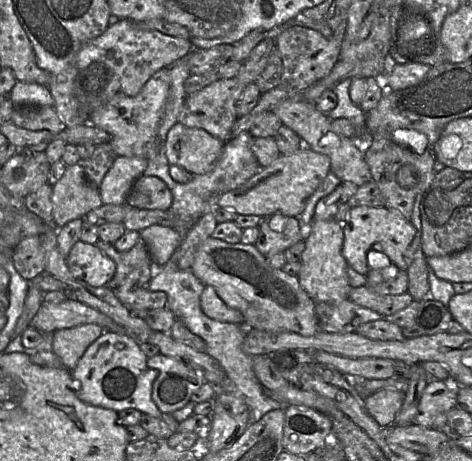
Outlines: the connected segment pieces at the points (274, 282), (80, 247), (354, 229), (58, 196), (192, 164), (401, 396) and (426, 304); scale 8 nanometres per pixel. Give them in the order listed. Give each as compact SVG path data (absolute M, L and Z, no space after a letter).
M210 236L198 248L190 270L204 285L212 286L227 306L242 313L247 329L289 331L303 336L312 336L319 331L314 301L301 287L297 276L270 267L254 244L227 243Z
M78 241L66 258L71 275L92 287L108 287L116 265L96 244Z
M386 205L353 207L343 223L343 234L342 255L347 264L361 275L366 277L375 269L385 271L384 268L391 264L399 270L407 270L407 249L415 237L416 228L398 210Z
M79 163L66 167L63 176L52 186L51 222L57 228L102 206L99 191L86 179Z
M176 123L169 130L165 155L170 165L177 165L193 175L210 171L219 160L224 143L203 129Z
M383 389L367 394L364 404L369 414L382 427L393 425L405 400L405 392Z
M423 300L415 320L402 328L405 339L433 335L448 330L453 320L451 312L437 300Z

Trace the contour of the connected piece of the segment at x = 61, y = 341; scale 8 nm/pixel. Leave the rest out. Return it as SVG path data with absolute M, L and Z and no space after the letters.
M94 324L57 330L53 332L53 351L63 366L72 372L87 348L104 332Z

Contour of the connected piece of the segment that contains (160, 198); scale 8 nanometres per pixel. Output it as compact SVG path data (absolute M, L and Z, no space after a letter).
M141 175L134 182L125 203L137 209L167 210L172 201L172 192L164 181L158 177Z

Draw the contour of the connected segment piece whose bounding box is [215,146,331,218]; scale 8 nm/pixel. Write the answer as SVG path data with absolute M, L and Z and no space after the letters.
M303 146L290 155L280 155L271 165L260 171L240 187L221 194L215 207L226 208L239 215L265 217L274 213L298 218L309 197L331 171L331 160L327 155Z

